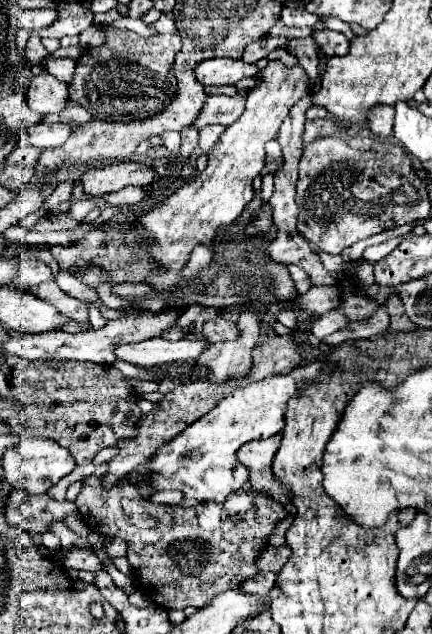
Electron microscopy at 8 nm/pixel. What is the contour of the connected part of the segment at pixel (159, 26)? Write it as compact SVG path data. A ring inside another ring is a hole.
M160 16L156 22L150 24L150 28L158 30L158 32L176 32L176 26L174 26L174 20L170 20L168 16Z

